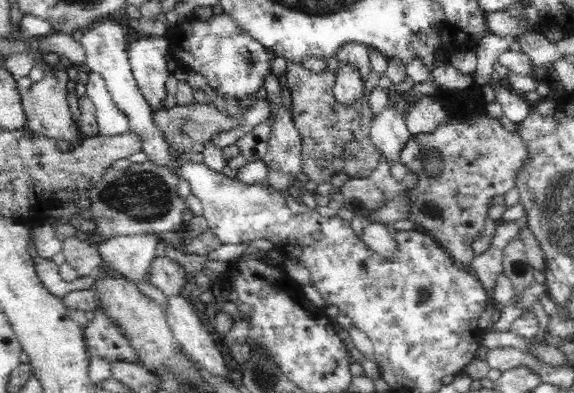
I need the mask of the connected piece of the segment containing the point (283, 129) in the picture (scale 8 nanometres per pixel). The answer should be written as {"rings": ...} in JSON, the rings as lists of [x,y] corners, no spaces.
{"rings":[[[268,72],[266,78],[264,78],[263,86],[266,91],[267,97],[271,102],[270,122],[272,122],[272,133],[270,133],[270,139],[268,140],[268,151],[264,156],[263,161],[266,162],[268,169],[268,183],[270,186],[277,188],[278,191],[292,190],[294,180],[297,179],[297,175],[302,171],[302,136],[300,128],[296,125],[296,121],[293,119],[293,113],[284,108],[282,103],[281,85],[282,81],[275,73]]]}

